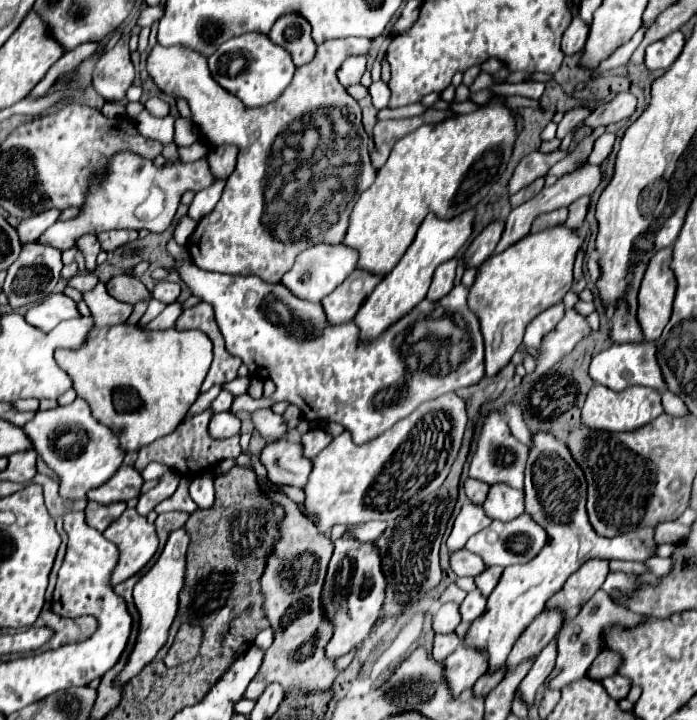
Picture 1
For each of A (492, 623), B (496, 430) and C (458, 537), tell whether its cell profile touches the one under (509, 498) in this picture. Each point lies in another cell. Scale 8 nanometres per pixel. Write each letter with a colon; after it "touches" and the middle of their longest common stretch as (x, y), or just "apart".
A: touches (524, 500)
B: touches (507, 485)
C: touches (486, 513)

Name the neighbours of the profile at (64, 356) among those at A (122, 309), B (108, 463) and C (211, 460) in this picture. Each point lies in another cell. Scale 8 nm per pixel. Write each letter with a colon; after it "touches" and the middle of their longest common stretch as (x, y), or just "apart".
A: touches (108, 325)
B: touches (103, 422)
C: touches (160, 437)

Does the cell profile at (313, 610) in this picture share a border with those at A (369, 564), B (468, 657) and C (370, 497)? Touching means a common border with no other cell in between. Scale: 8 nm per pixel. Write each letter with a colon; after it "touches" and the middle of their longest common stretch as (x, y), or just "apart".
A: touches (323, 606)
B: apart
C: touches (319, 530)

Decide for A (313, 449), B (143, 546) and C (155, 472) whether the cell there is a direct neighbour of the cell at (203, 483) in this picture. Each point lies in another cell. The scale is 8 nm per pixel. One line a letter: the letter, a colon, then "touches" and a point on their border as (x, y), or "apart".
A: apart
B: apart
C: apart

